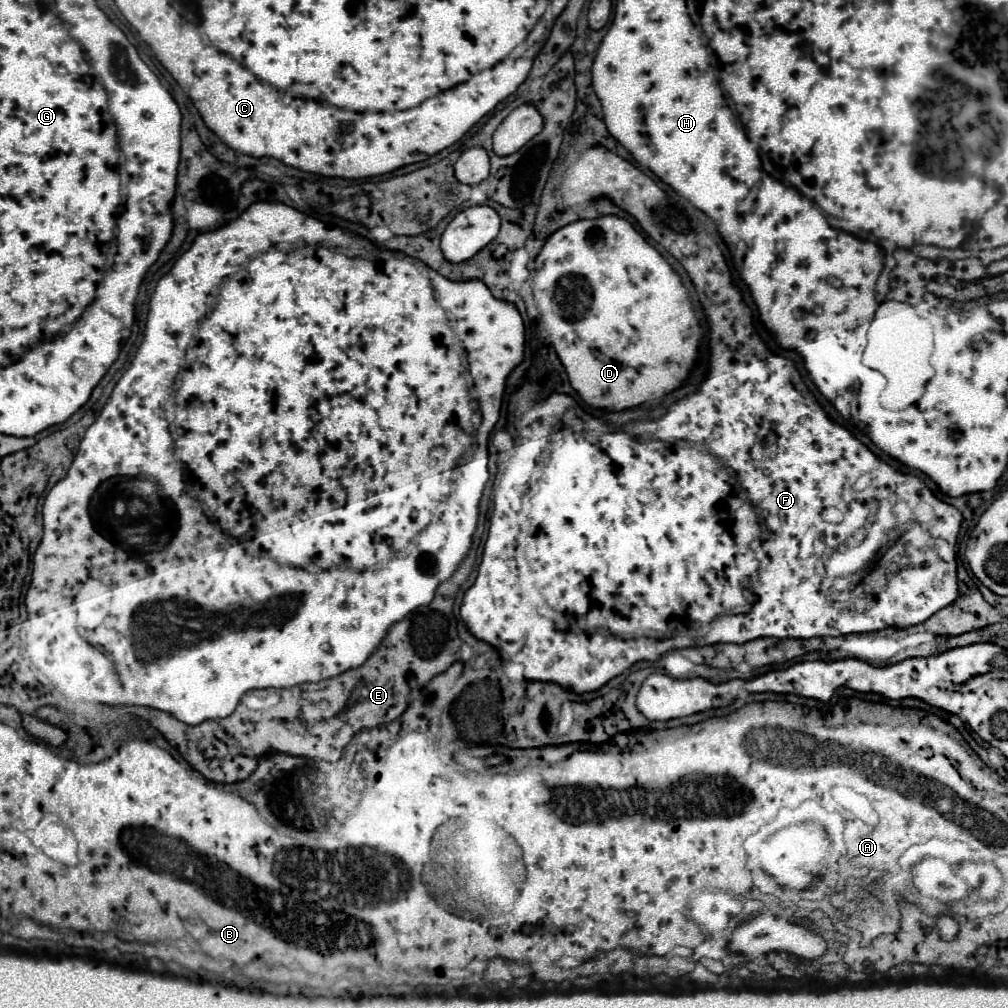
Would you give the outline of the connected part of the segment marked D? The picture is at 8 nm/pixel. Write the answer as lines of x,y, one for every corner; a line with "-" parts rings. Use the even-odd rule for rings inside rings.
605,215
605,217
597,217
597,219
583,219
583,221
575,221
571,225
561,227
559,231
555,231
543,245
541,253
535,259
535,281
533,281
533,297
535,297
535,305
541,313
541,319
545,323
545,329
551,333
553,339
553,347
569,375
571,387
583,397
585,403
589,403
591,407
599,407
599,409
611,409
611,411
625,411
631,407
641,407
641,405
655,405
659,403
667,393
675,391
687,377
691,365
697,359
697,347
699,347
699,321
693,313
693,305
687,297
687,291
679,279
679,275
671,269
671,265
633,229
633,225
627,219
615,217
615,215

